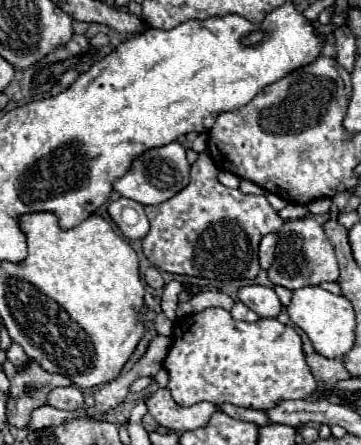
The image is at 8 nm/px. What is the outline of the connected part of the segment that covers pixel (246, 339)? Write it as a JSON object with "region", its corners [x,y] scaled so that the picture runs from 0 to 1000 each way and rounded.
{"region":[[[609,690],[488,717],[482,771],[454,807],[454,829],[471,843],[465,874],[504,915],[582,901],[742,924],[776,901],[848,897],[881,870],[848,816],[837,762],[803,730],[770,717],[715,717],[709,726],[648,721]]]}

